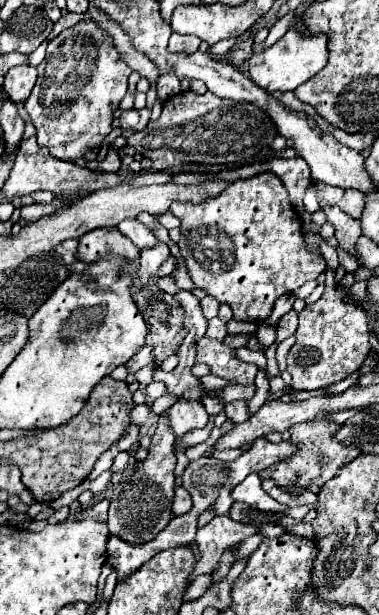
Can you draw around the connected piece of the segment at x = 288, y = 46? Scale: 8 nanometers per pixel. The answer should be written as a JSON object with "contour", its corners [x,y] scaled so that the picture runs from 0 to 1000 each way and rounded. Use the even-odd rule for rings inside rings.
{"contour":[[[776,29],[765,49],[712,78],[702,78],[691,88],[665,88],[654,101],[654,120],[675,140],[686,140],[702,150],[770,150],[792,137],[813,133],[828,120],[839,120],[860,101],[865,101],[865,78],[860,78],[860,59],[807,59],[776,49],[776,39],[792,29]]]}

